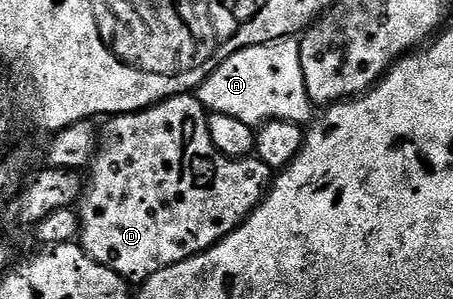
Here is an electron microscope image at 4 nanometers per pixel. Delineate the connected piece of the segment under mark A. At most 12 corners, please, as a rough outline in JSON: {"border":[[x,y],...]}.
{"border":[[296,37],[224,55],[195,97],[254,128],[309,124]]}

